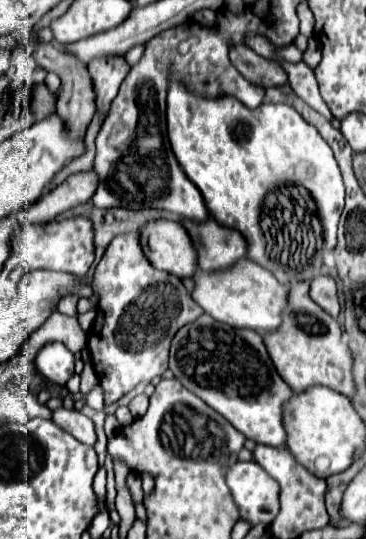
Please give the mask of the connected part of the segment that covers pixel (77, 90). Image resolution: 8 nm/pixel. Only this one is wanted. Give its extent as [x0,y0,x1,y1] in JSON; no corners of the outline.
[36,46,96,136]

